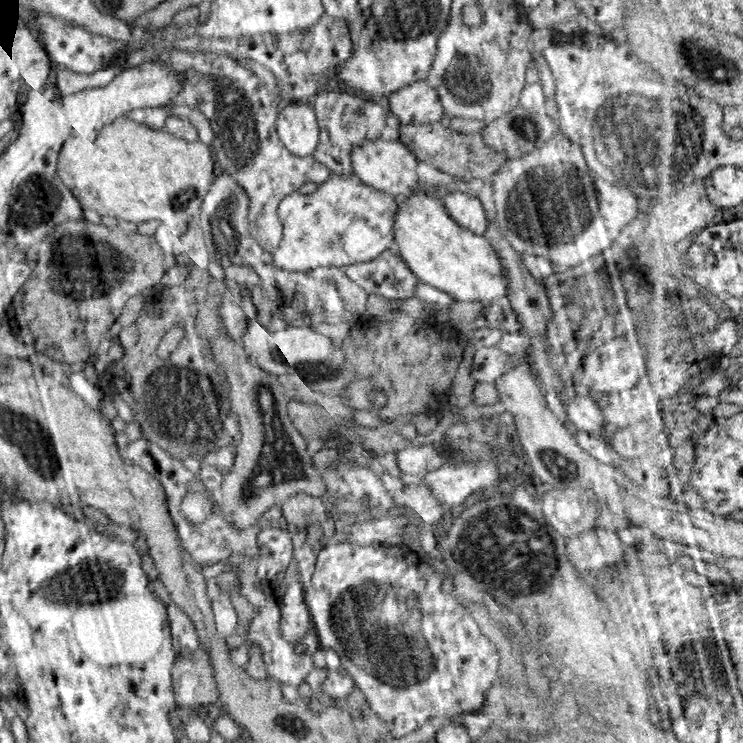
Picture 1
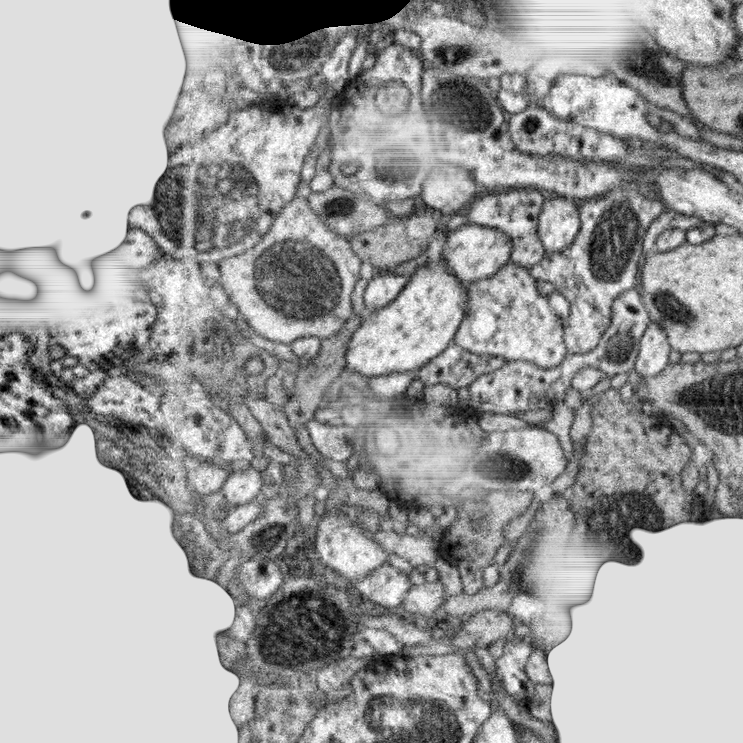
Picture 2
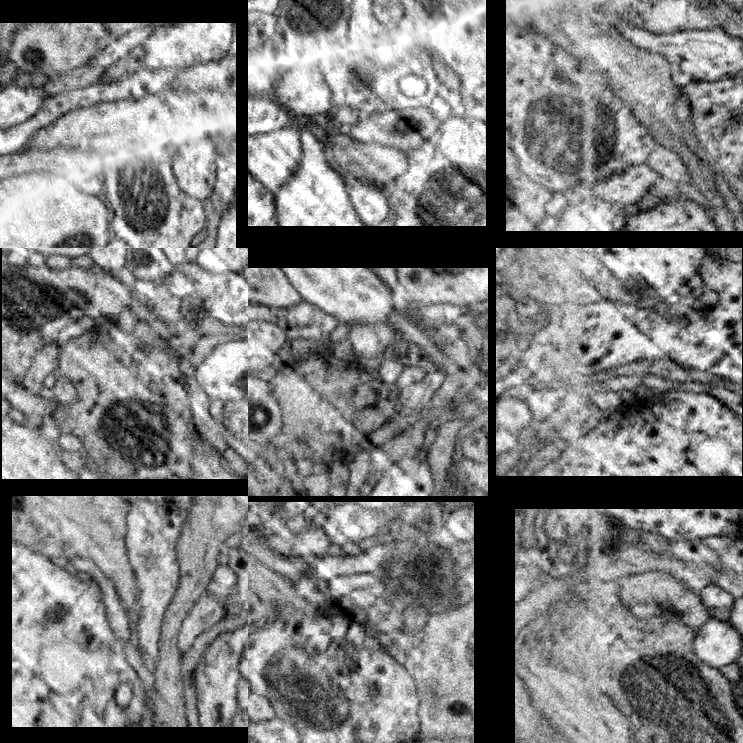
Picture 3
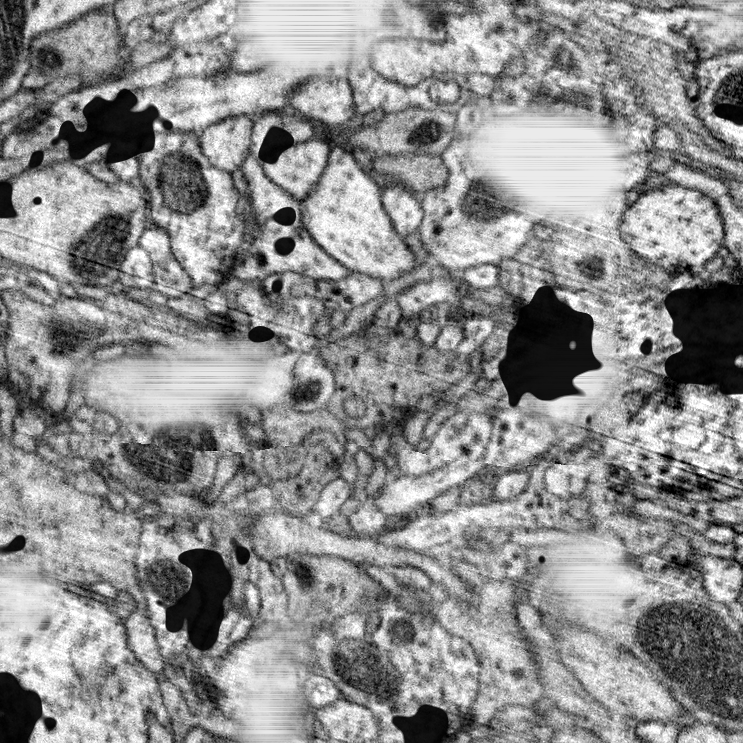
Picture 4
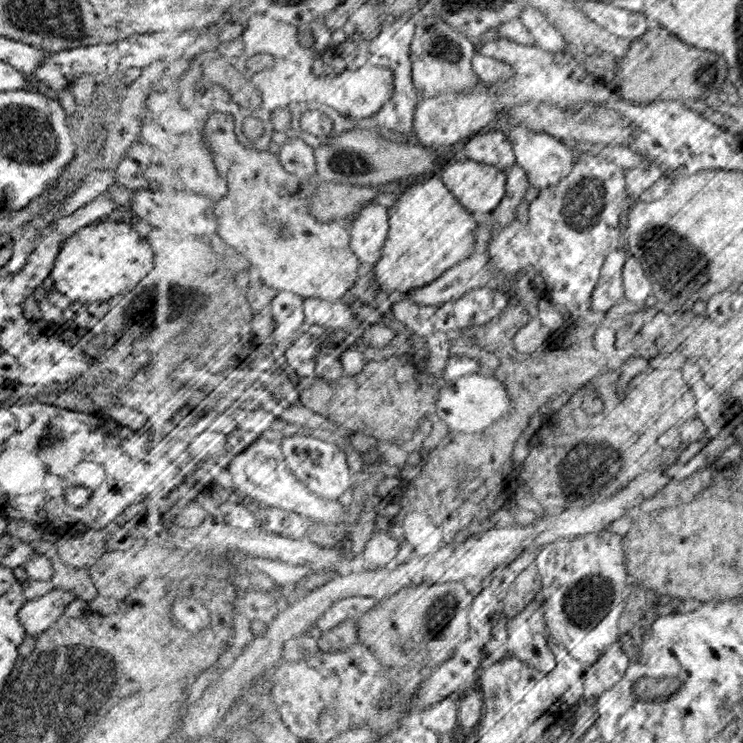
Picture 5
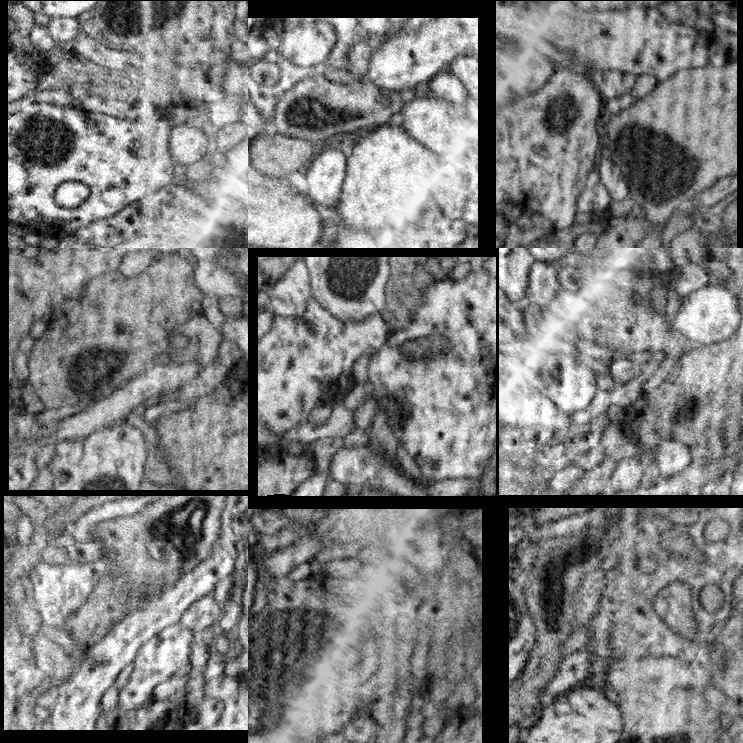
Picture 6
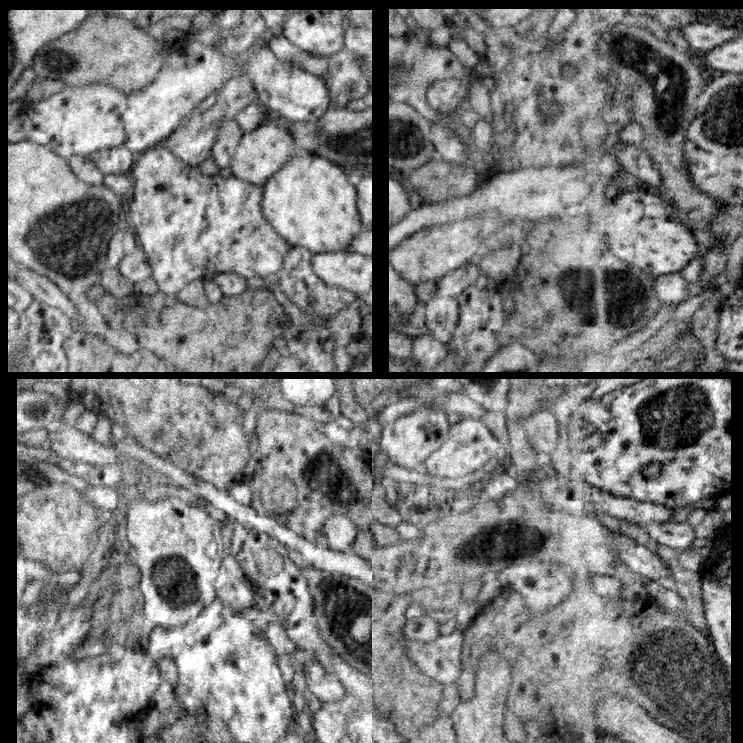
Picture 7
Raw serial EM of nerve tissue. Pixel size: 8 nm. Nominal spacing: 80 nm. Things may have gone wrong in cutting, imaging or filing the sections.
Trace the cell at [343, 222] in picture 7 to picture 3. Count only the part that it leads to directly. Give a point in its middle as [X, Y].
[311, 210]

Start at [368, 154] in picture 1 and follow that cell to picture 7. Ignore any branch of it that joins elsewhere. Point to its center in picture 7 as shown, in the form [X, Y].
[259, 153]

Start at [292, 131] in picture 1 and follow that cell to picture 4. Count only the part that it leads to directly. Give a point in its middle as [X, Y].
[224, 144]

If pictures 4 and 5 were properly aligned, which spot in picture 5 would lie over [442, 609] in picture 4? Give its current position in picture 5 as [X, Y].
[315, 640]

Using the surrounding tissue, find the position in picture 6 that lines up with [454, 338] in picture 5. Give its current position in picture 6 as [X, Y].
[694, 251]

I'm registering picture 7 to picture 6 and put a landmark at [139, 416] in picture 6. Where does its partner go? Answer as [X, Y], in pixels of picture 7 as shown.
[132, 494]

